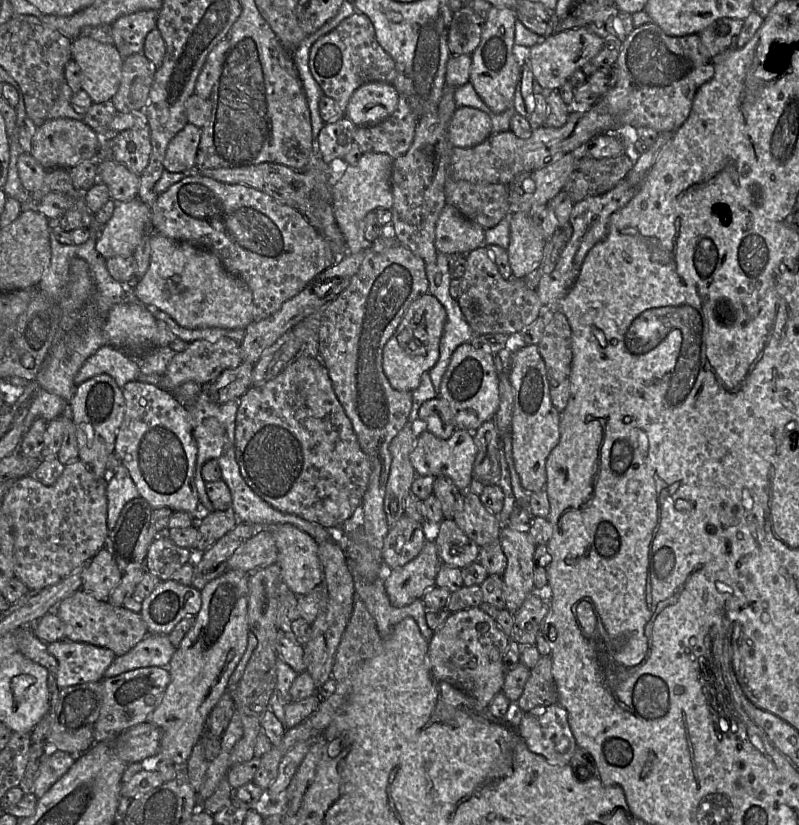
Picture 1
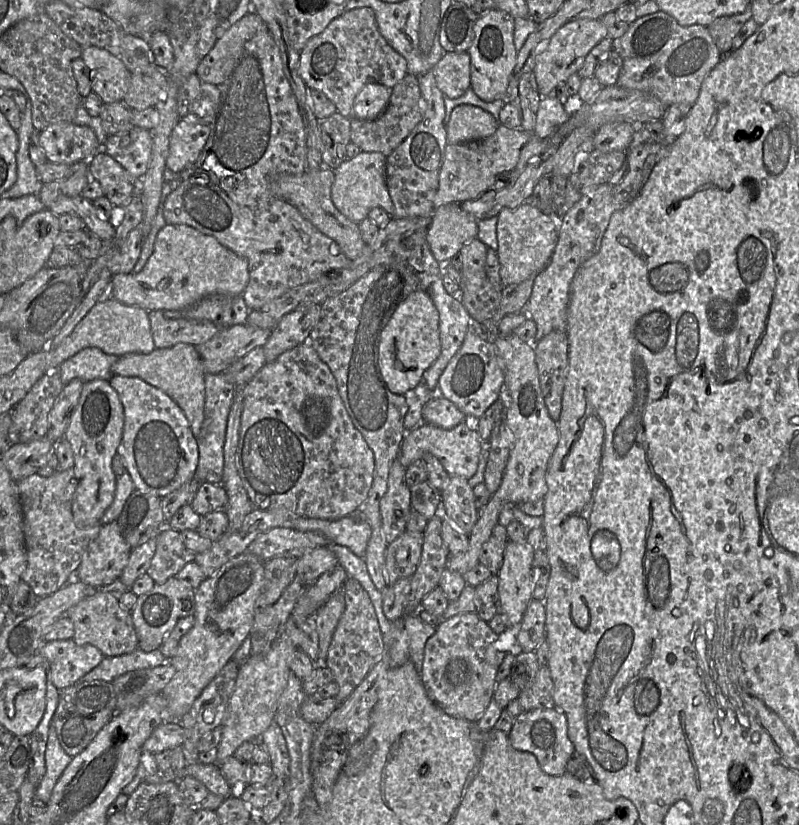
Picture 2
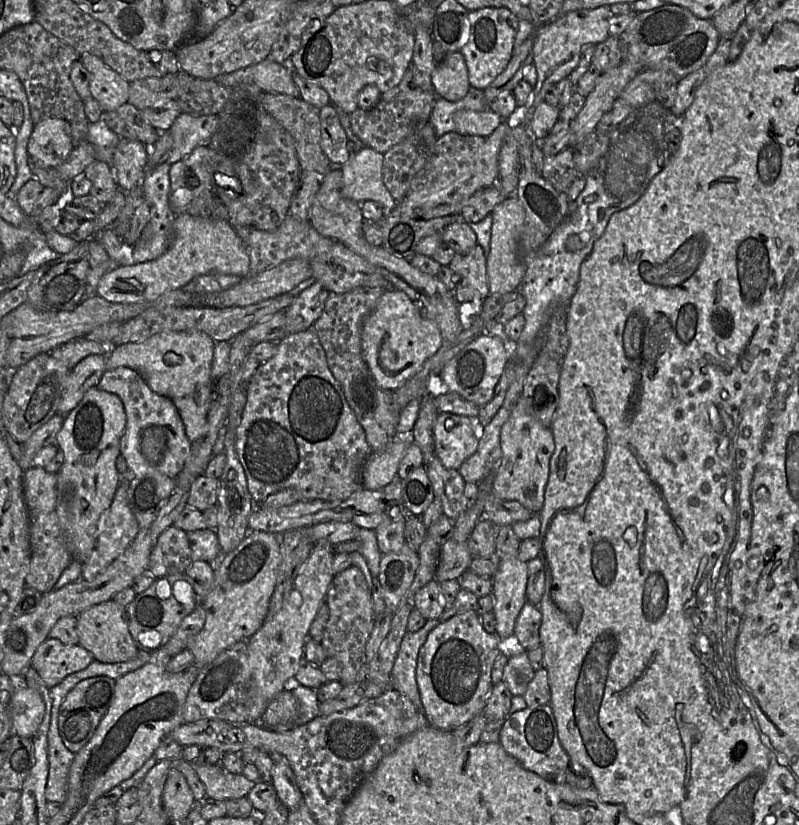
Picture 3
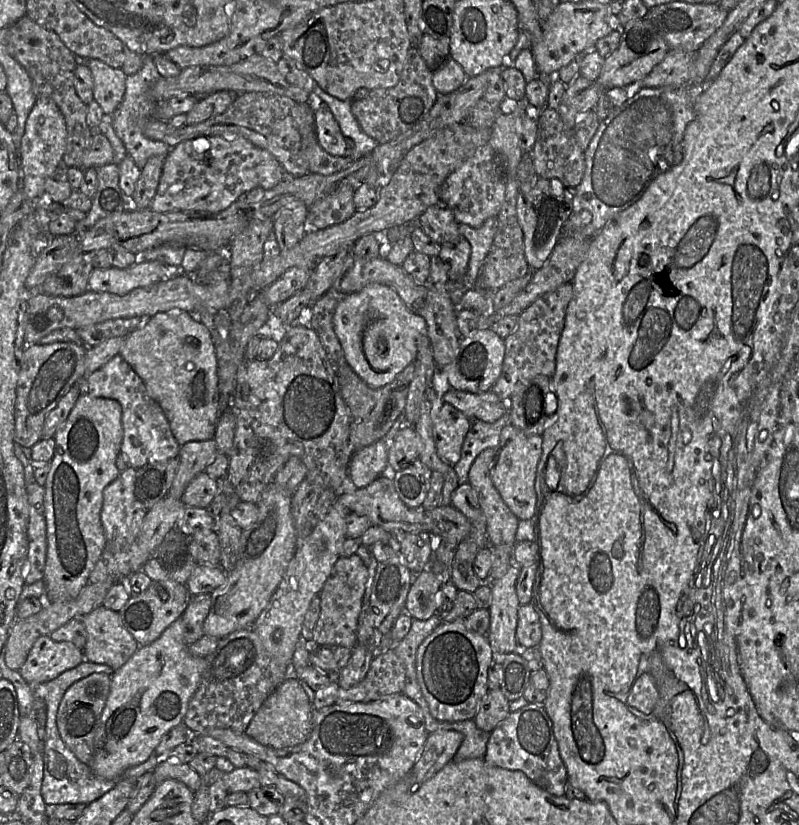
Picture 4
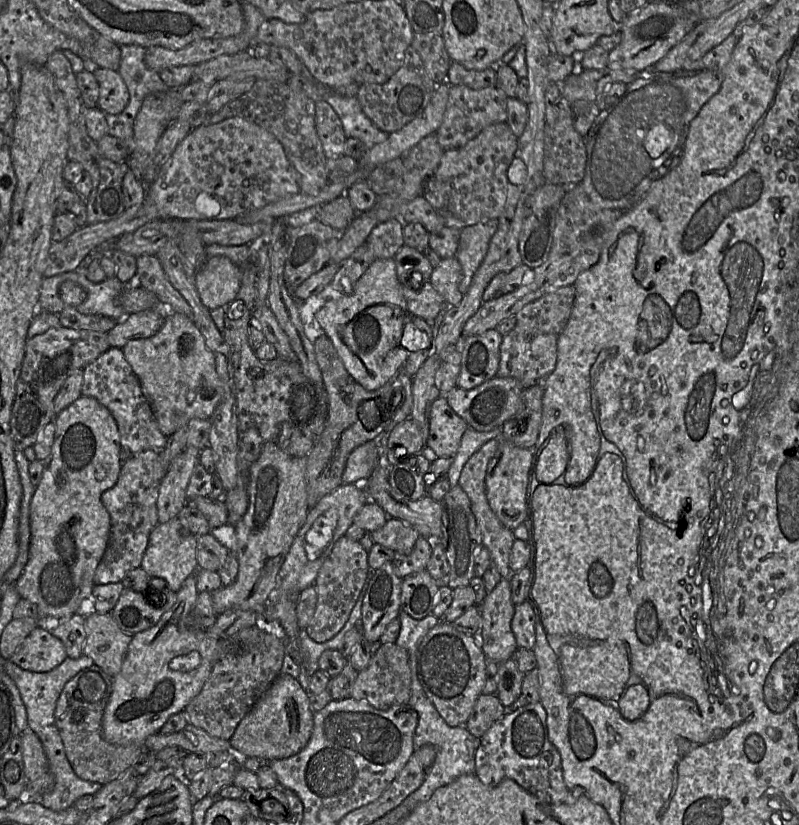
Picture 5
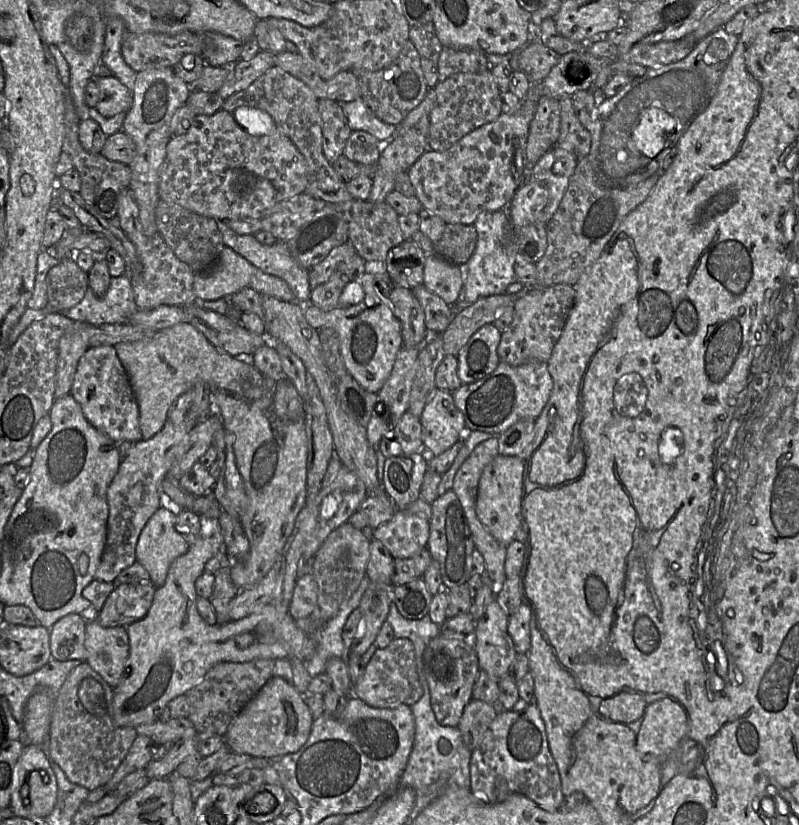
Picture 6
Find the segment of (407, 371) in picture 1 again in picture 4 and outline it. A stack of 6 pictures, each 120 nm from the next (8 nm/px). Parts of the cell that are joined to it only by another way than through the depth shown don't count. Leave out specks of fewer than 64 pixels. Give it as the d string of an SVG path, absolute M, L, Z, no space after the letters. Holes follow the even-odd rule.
M378 283L356 293L340 295L333 327L348 365L372 389L391 383L413 363L419 339L428 336L424 318L411 312L394 289Z

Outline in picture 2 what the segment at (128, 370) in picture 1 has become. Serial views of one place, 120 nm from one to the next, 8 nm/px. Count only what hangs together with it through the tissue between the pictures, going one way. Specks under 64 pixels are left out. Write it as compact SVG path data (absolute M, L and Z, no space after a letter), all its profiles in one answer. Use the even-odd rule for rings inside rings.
M88 347L62 362L58 372L64 385L73 379L83 382L94 379L109 381L114 375L111 367L118 359L118 356L105 353L99 348Z

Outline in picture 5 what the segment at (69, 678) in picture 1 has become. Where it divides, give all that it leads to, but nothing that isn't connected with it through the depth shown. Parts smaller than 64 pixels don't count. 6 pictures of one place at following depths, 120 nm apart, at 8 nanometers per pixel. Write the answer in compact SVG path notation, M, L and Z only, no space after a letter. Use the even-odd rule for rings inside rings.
M37 626L22 641L10 661L32 672L48 672L67 658L60 639L47 628Z

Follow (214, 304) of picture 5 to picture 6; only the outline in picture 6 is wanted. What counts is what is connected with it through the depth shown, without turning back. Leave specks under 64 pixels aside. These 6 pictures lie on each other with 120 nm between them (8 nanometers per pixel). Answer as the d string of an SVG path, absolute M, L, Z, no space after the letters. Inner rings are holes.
M224 247L218 260L207 270L195 274L193 290L199 301L228 299L243 288L251 288L261 295L284 302L296 302L295 295L282 279L266 274L254 267L229 247Z

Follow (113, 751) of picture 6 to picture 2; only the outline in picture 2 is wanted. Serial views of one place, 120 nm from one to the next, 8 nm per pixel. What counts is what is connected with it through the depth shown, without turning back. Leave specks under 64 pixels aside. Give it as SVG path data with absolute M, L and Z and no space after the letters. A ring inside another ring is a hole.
M94 679L83 683L76 682L60 690L58 706L52 722L66 753L72 757L80 754L113 717L115 705L116 693L112 682L109 681Z

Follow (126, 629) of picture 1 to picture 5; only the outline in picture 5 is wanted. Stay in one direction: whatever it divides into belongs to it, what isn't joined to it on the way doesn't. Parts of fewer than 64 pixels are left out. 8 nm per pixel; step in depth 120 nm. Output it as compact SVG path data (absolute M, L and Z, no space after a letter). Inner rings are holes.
M93 611L86 616L87 636L83 646L83 654L90 657L94 665L100 667L107 675L114 677L121 669L132 636L122 631L110 613Z

